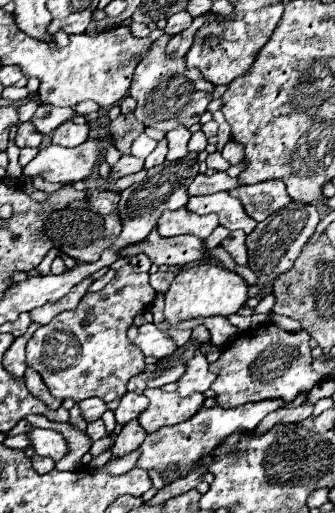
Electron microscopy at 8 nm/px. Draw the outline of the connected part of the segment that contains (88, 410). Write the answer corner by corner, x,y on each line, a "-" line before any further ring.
87,398
87,400
81,400
81,402
79,402
79,408
81,408
81,412
83,412
85,422
93,422
93,420
101,418
101,414
107,410
105,402
99,400
99,398

